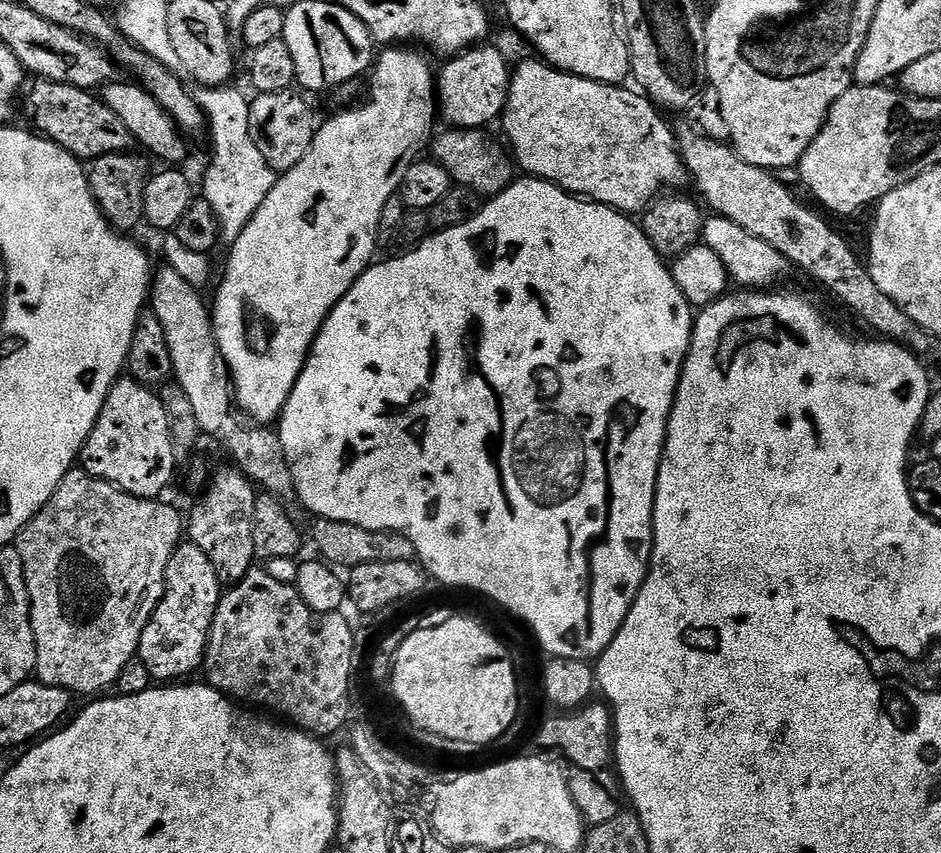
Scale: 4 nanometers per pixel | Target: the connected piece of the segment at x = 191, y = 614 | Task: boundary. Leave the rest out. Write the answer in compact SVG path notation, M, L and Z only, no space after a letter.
M182 542L174 550L174 554L170 558L170 566L166 570L166 582L164 583L164 596L158 602L158 606L154 610L154 614L150 618L150 622L146 626L146 630L142 630L142 638L140 639L140 651L138 653L138 659L146 664L146 667L152 675L153 681L156 682L176 682L179 676L188 676L192 671L199 669L204 663L204 652L208 648L208 635L212 629L212 623L214 622L214 614L216 613L216 607L219 606L220 598L222 595L222 585L218 574L214 570L214 566L210 566L210 558L206 558L206 554L202 554L202 550L198 550L198 546L191 542Z

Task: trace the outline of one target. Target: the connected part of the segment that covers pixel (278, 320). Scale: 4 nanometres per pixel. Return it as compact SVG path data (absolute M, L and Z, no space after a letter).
M388 46L383 49L375 57L374 61L374 71L371 73L372 76L372 85L368 88L368 96L369 100L365 102L364 108L348 108L345 112L340 112L337 116L332 116L328 121L321 123L319 127L316 129L316 137L314 138L314 142L310 146L310 150L306 154L306 158L302 158L302 162L298 162L298 166L294 166L290 171L283 173L277 179L276 185L274 186L274 190L270 190L270 194L266 194L266 202L262 202L262 206L258 206L258 214L254 214L254 218L251 222L246 226L246 230L242 230L242 234L238 236L236 241L231 243L230 248L232 248L232 253L228 256L228 265L224 268L224 278L220 282L220 290L216 294L216 304L211 305L210 311L212 313L212 325L214 326L214 330L216 331L216 341L218 342L218 346L220 347L220 353L222 354L222 358L226 362L226 366L228 367L228 374L232 377L232 390L234 393L235 403L238 405L239 411L243 412L245 416L248 417L249 420L256 421L257 424L262 424L265 426L271 425L273 422L279 421L280 415L284 413L284 407L286 406L286 402L290 398L290 394L294 390L294 386L298 382L298 378L302 374L302 370L306 366L306 362L308 361L308 356L312 352L312 347L314 346L314 342L318 338L318 334L322 330L322 326L326 322L326 318L331 314L334 310L334 306L338 306L338 302L342 299L345 294L350 290L350 286L354 286L356 284L357 278L359 278L368 267L373 263L374 257L372 255L375 254L376 248L378 249L378 237L380 234L380 219L382 218L382 210L386 206L386 202L390 202L390 198L394 195L397 195L400 191L400 183L402 182L402 178L406 174L406 170L410 170L410 166L415 164L418 157L421 155L420 152L429 147L430 141L433 139L434 131L432 132L432 123L437 123L438 120L438 80L434 75L434 68L432 72L432 64L427 60L429 57L425 55L423 51L420 52L411 52L411 47L408 46Z

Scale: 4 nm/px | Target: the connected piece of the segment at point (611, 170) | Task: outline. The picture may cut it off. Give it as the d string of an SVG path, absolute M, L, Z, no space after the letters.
M543 59L524 60L520 65L515 65L510 90L508 91L508 101L504 107L502 125L504 132L508 135L507 147L514 157L521 173L537 180L548 180L552 184L557 184L563 192L571 192L573 196L579 196L585 200L593 201L597 204L605 204L607 208L615 208L618 212L625 214L643 213L663 193L665 190L680 190L685 183L689 183L688 168L684 164L684 159L680 157L677 137L672 136L672 128L663 120L661 109L653 104L647 96L639 91L631 92L628 86L617 86L614 84L603 84L597 80L587 80L581 76L573 76L571 72L562 72L559 68L552 67Z

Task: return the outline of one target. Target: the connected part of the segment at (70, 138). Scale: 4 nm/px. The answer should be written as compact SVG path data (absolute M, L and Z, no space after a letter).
M39 78L33 79L31 84L27 89L28 104L32 107L35 131L60 144L77 160L91 162L133 147L133 138L126 126L122 126L122 118L118 118L118 114L114 114L114 110L110 110L110 106L106 106L95 91Z

